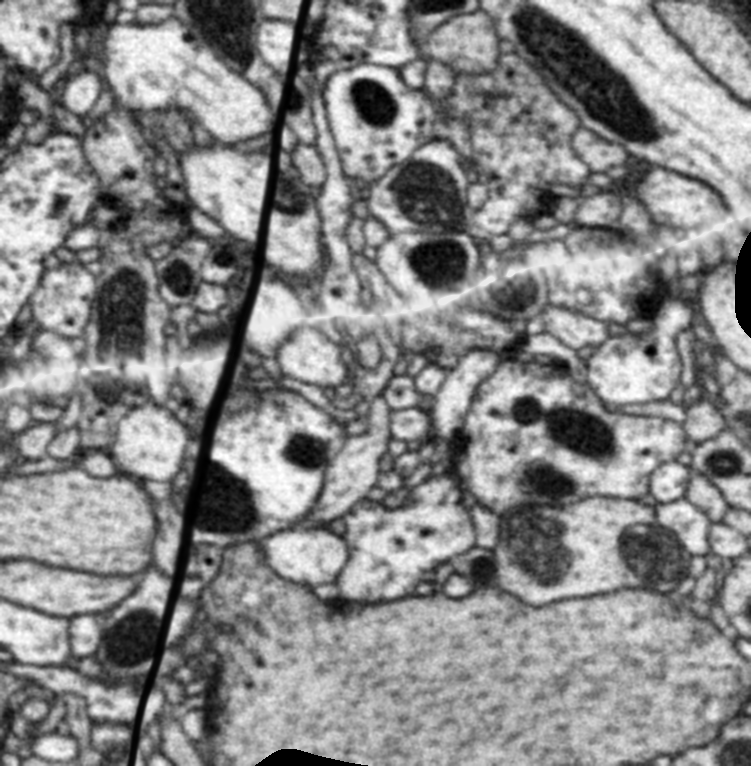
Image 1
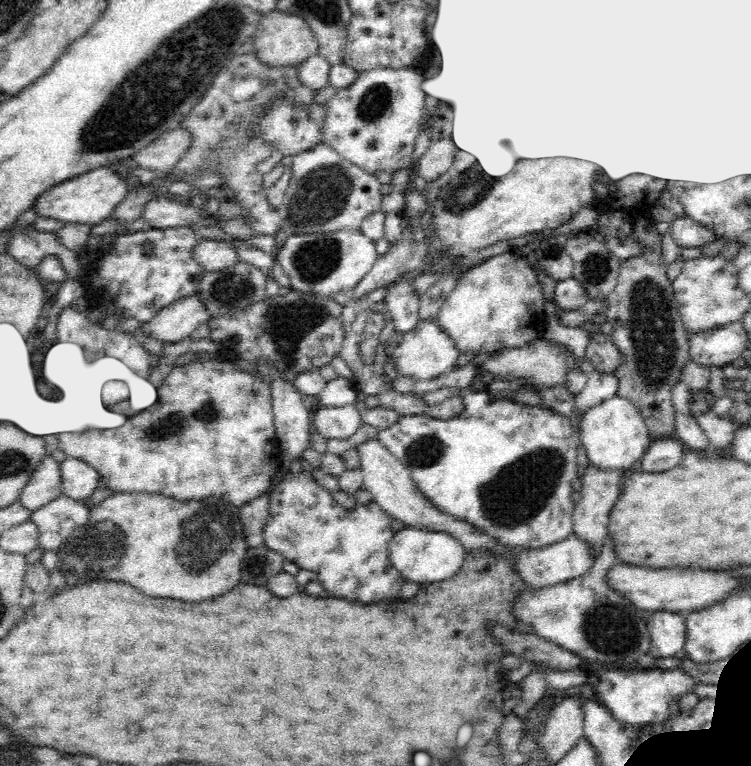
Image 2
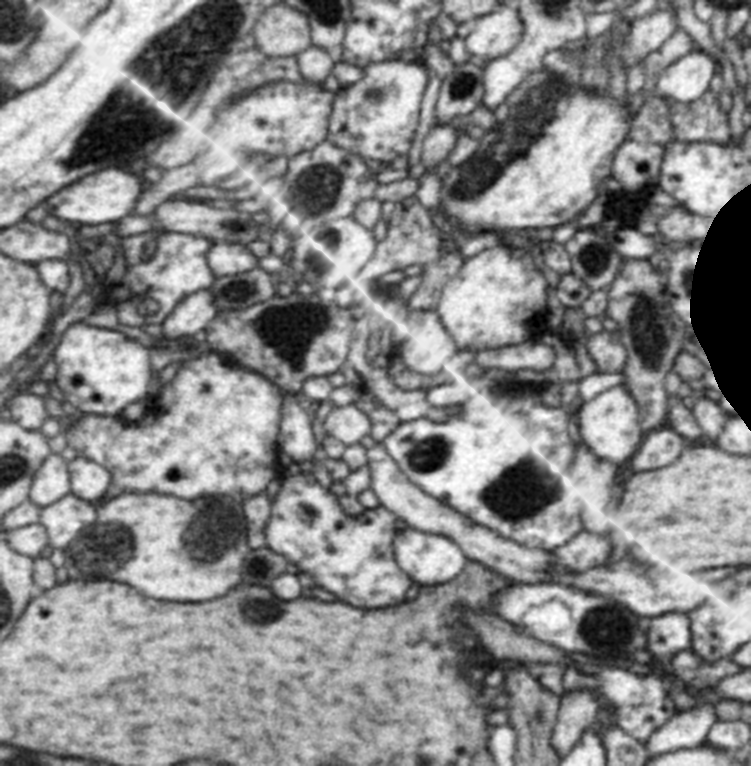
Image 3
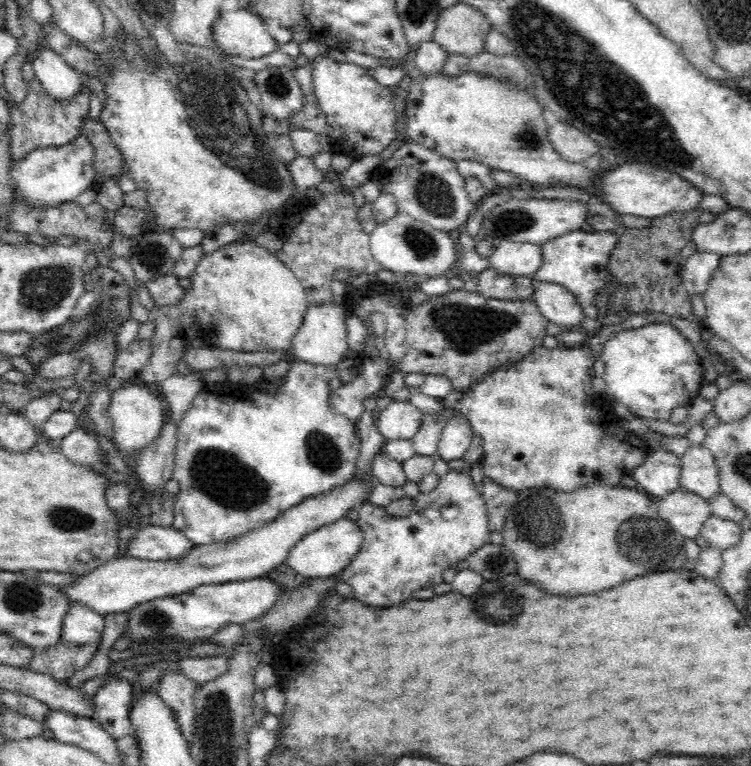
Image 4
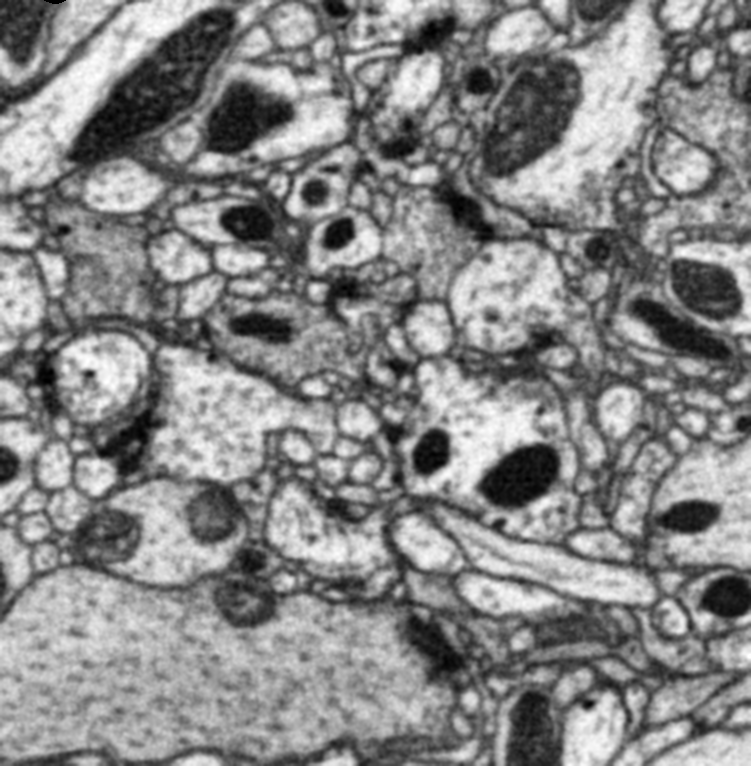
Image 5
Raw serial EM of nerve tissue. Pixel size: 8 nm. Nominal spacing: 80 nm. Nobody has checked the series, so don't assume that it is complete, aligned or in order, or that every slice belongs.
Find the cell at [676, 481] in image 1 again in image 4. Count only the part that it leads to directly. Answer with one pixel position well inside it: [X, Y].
[659, 474]

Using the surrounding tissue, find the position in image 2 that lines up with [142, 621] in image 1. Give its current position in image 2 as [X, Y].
[615, 617]

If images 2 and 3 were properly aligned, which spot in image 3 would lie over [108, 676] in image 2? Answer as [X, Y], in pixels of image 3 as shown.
[112, 679]

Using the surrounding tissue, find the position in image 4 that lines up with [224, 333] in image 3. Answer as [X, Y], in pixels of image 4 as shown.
[530, 330]

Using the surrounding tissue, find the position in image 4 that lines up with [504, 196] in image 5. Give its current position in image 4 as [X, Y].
[246, 196]

